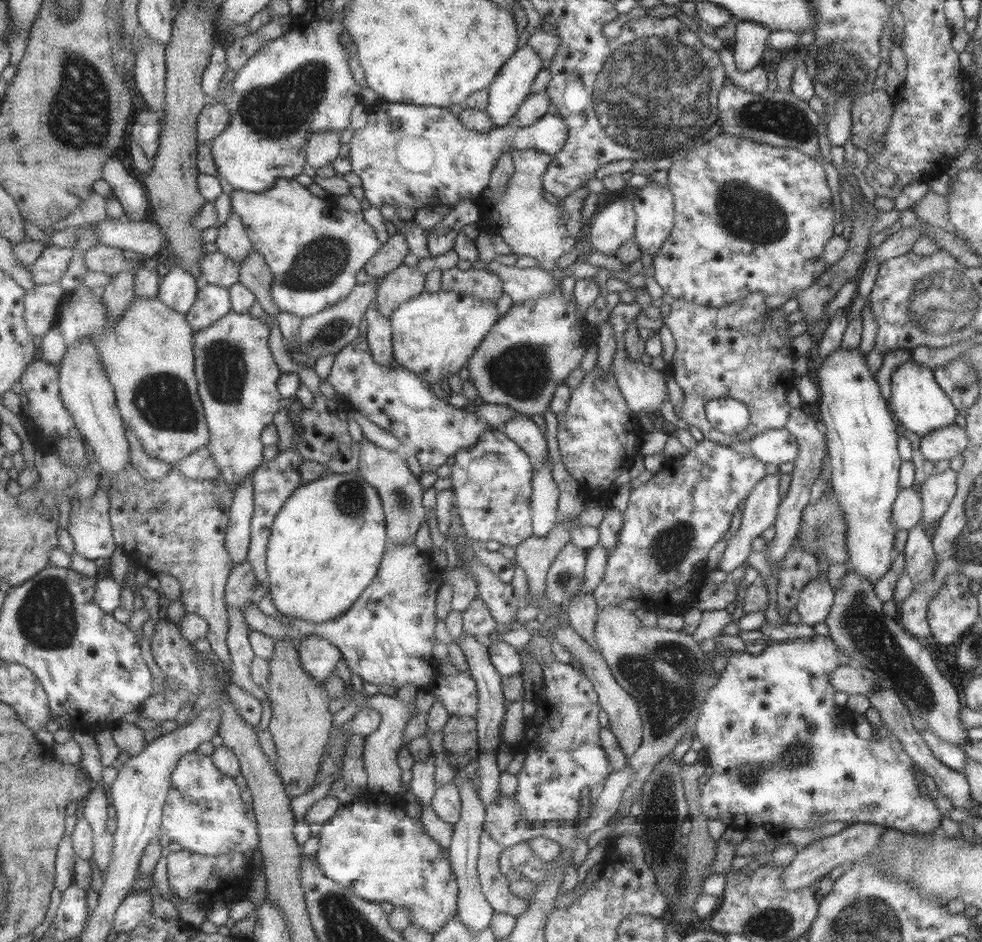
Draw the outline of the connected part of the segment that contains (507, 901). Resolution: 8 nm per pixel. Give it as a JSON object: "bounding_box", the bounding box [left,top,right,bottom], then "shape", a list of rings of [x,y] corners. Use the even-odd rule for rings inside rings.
{"bounding_box":[477,831,529,917],"shape":[[[483,831],[479,840],[479,860],[477,874],[480,875],[482,892],[489,899],[496,912],[510,914],[513,917],[525,913],[529,909],[529,901],[511,896],[509,884],[511,880],[503,874],[499,860],[505,851],[505,846],[493,841],[490,834]]]}

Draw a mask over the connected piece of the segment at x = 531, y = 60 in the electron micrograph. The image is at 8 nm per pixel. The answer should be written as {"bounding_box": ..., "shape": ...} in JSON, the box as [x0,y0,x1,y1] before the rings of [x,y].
{"bounding_box":[486,44,543,126],"shape":[[[528,44],[506,62],[489,88],[490,103],[486,110],[498,126],[514,121],[521,105],[532,92],[532,86],[543,70],[543,58]]]}

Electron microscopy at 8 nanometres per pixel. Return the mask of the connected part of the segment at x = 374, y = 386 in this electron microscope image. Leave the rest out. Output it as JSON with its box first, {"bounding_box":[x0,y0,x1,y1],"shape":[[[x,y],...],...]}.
{"bounding_box":[325,335,495,474],"shape":[[[365,335],[335,354],[325,381],[343,397],[349,408],[390,432],[413,452],[425,473],[437,474],[451,456],[477,444],[487,429],[495,429],[495,426],[480,420],[471,406],[455,408],[441,400],[426,380],[404,368],[395,358],[392,359],[392,368],[378,364]]]}

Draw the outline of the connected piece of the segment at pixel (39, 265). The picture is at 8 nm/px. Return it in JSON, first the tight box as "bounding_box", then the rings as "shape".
{"bounding_box":[31,246,74,285],"shape":[[[47,246],[31,266],[35,282],[39,285],[59,283],[69,270],[73,254],[74,248]]]}

